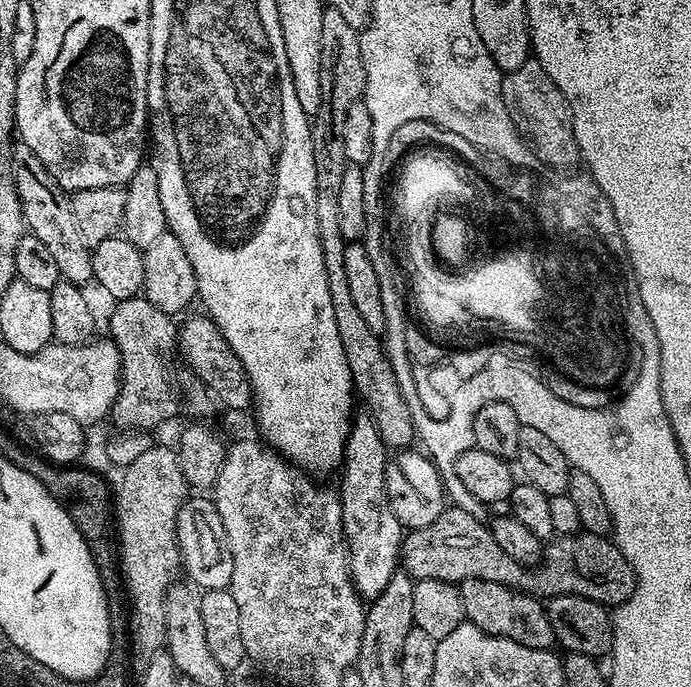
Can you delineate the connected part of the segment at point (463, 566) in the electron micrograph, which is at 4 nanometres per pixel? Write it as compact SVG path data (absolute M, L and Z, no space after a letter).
M448 506L442 514L438 514L438 518L434 518L434 522L430 522L430 526L413 528L405 535L400 548L400 564L413 581L435 580L441 574L448 574L444 572L452 572L451 579L456 582L466 578L486 578L537 598L574 594L605 606L619 606L634 594L634 570L630 562L626 562L622 550L618 550L608 536L581 531L575 536L553 539L549 544L552 545L543 549L539 563L525 566L510 558L510 554L494 542L491 527L481 517Z

